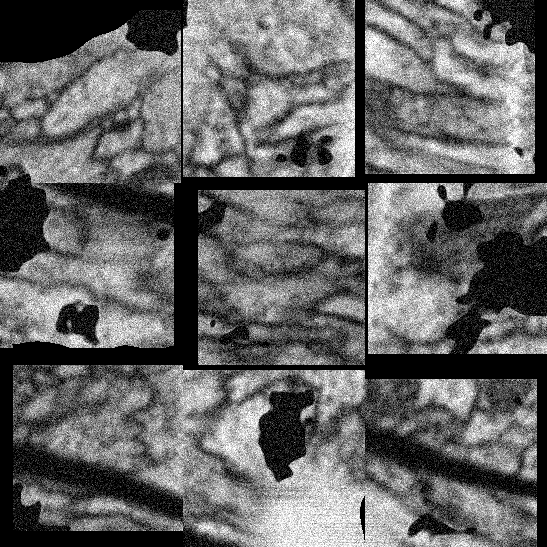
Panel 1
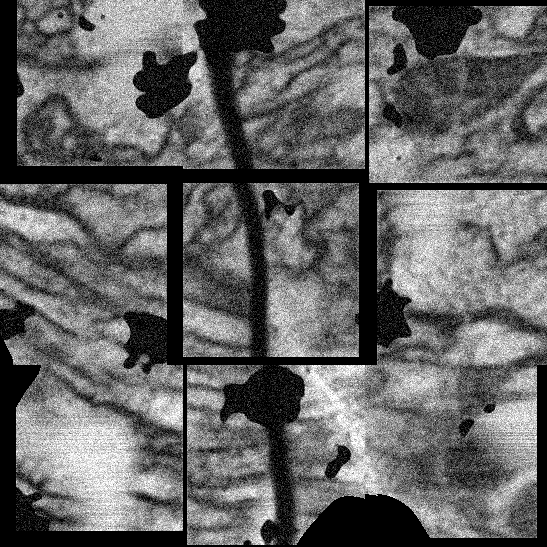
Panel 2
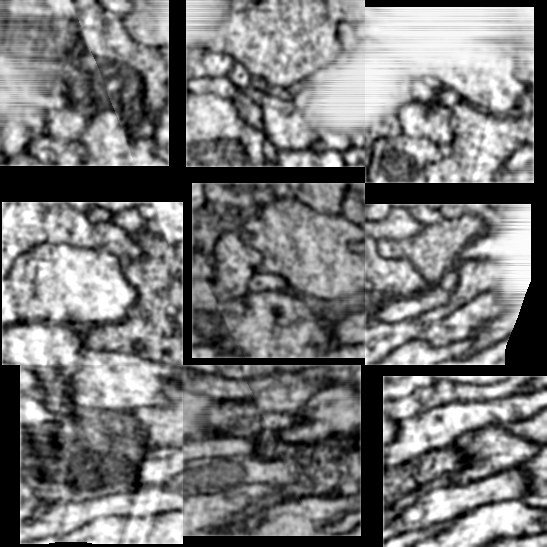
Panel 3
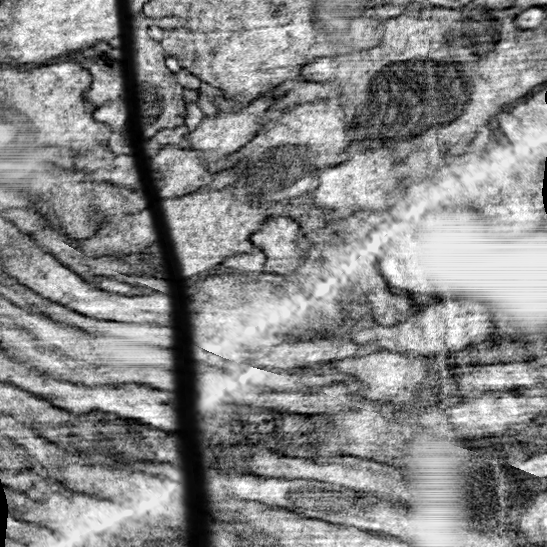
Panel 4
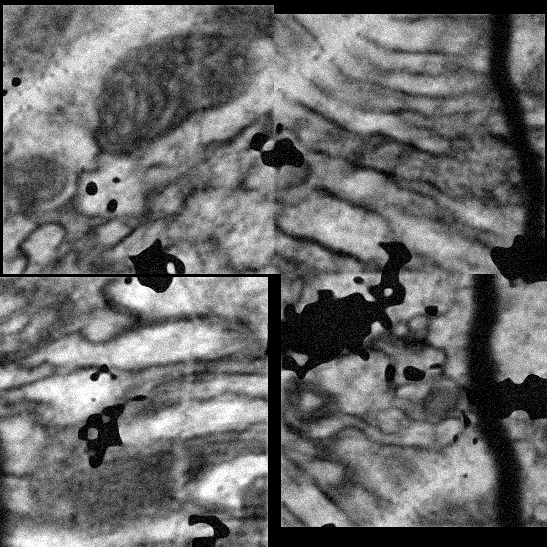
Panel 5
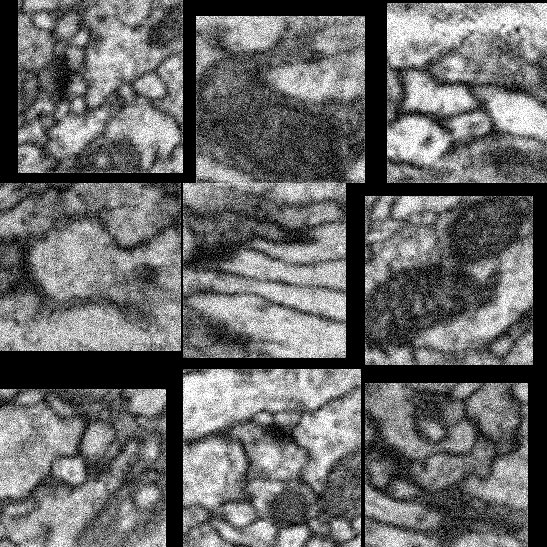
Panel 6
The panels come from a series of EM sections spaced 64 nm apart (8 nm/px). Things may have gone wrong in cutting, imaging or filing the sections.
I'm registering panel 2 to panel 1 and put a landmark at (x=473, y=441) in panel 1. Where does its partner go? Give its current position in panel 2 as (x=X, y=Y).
(x=129, y=192)

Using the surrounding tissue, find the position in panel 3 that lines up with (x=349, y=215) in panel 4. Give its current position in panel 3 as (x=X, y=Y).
(x=147, y=215)

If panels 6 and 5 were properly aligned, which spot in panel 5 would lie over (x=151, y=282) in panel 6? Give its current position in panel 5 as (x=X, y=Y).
(x=250, y=308)

